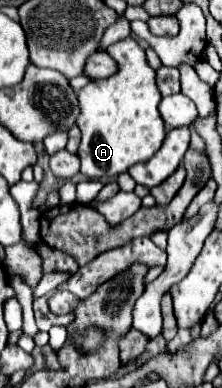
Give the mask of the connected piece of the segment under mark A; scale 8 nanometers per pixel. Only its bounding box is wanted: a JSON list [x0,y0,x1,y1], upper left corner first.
[78,38,166,178]

